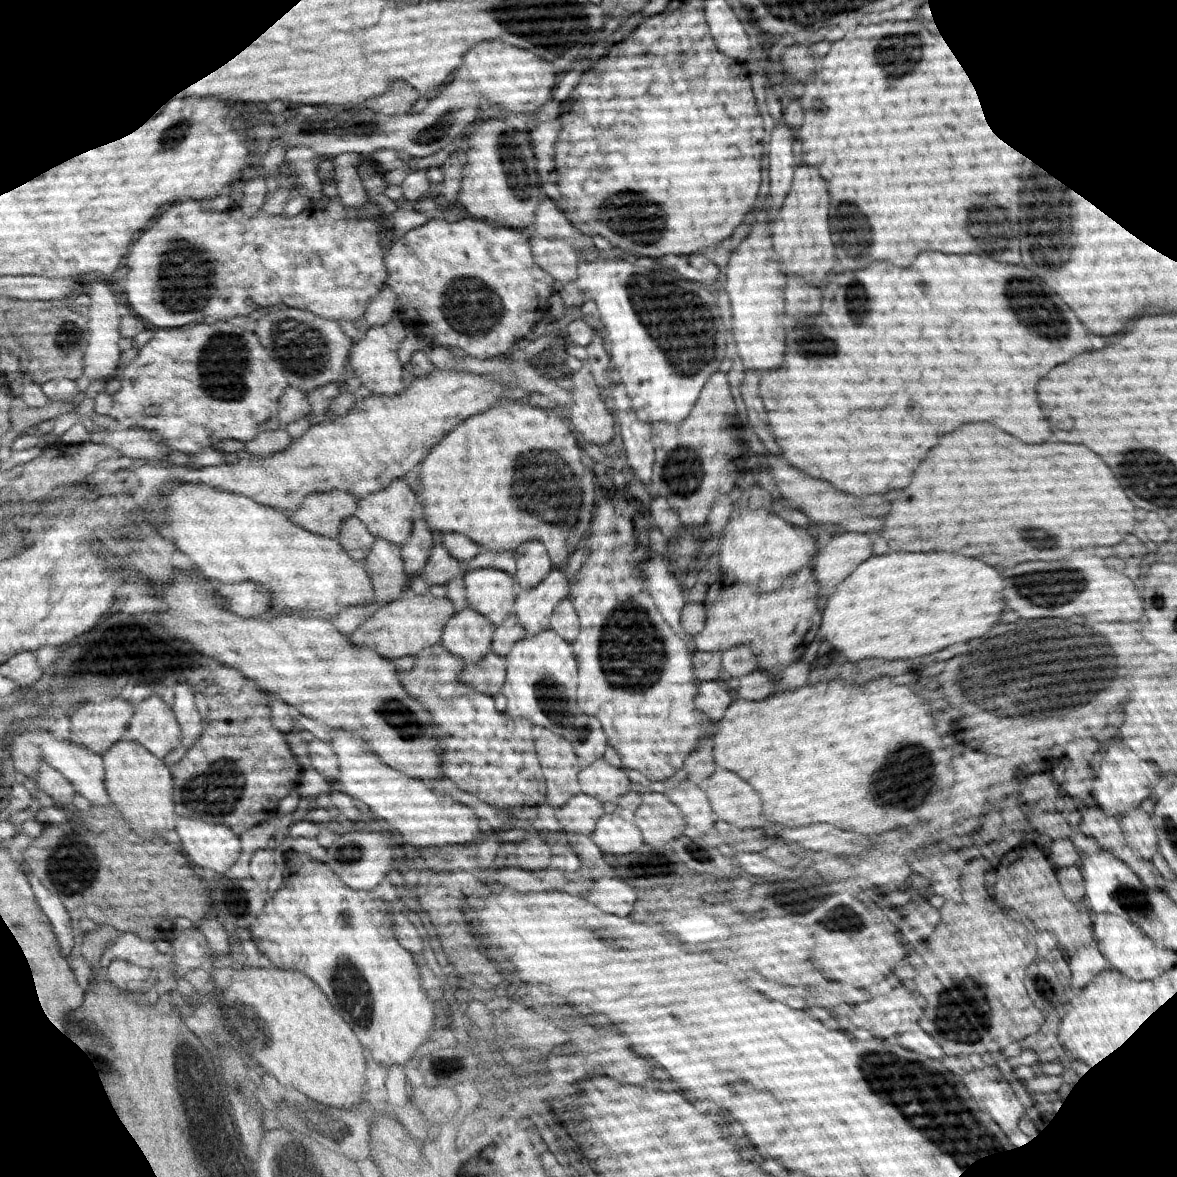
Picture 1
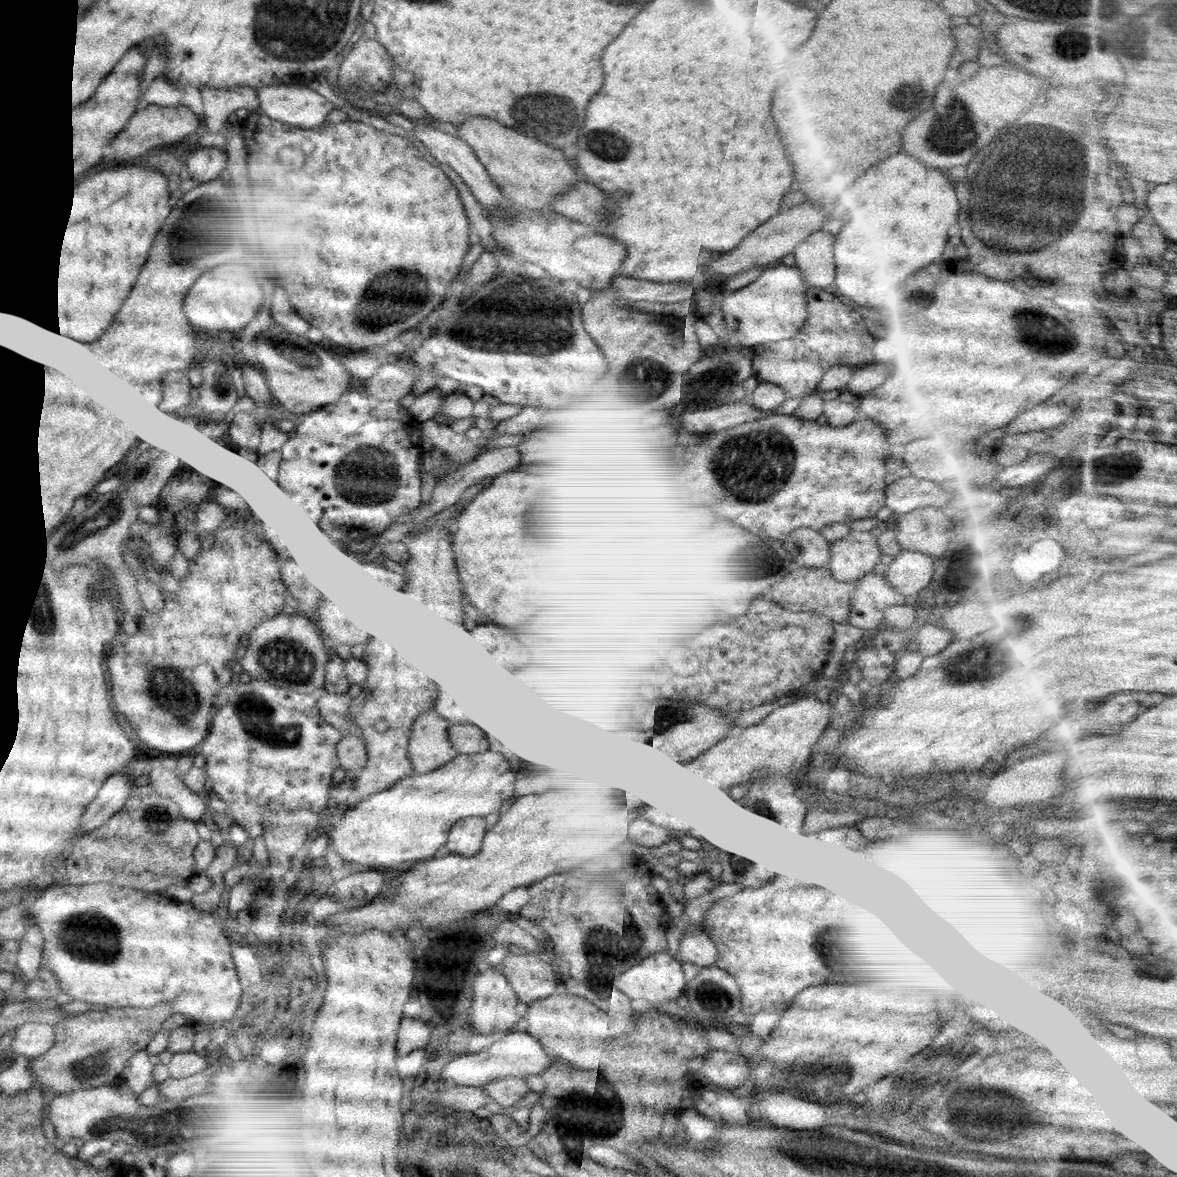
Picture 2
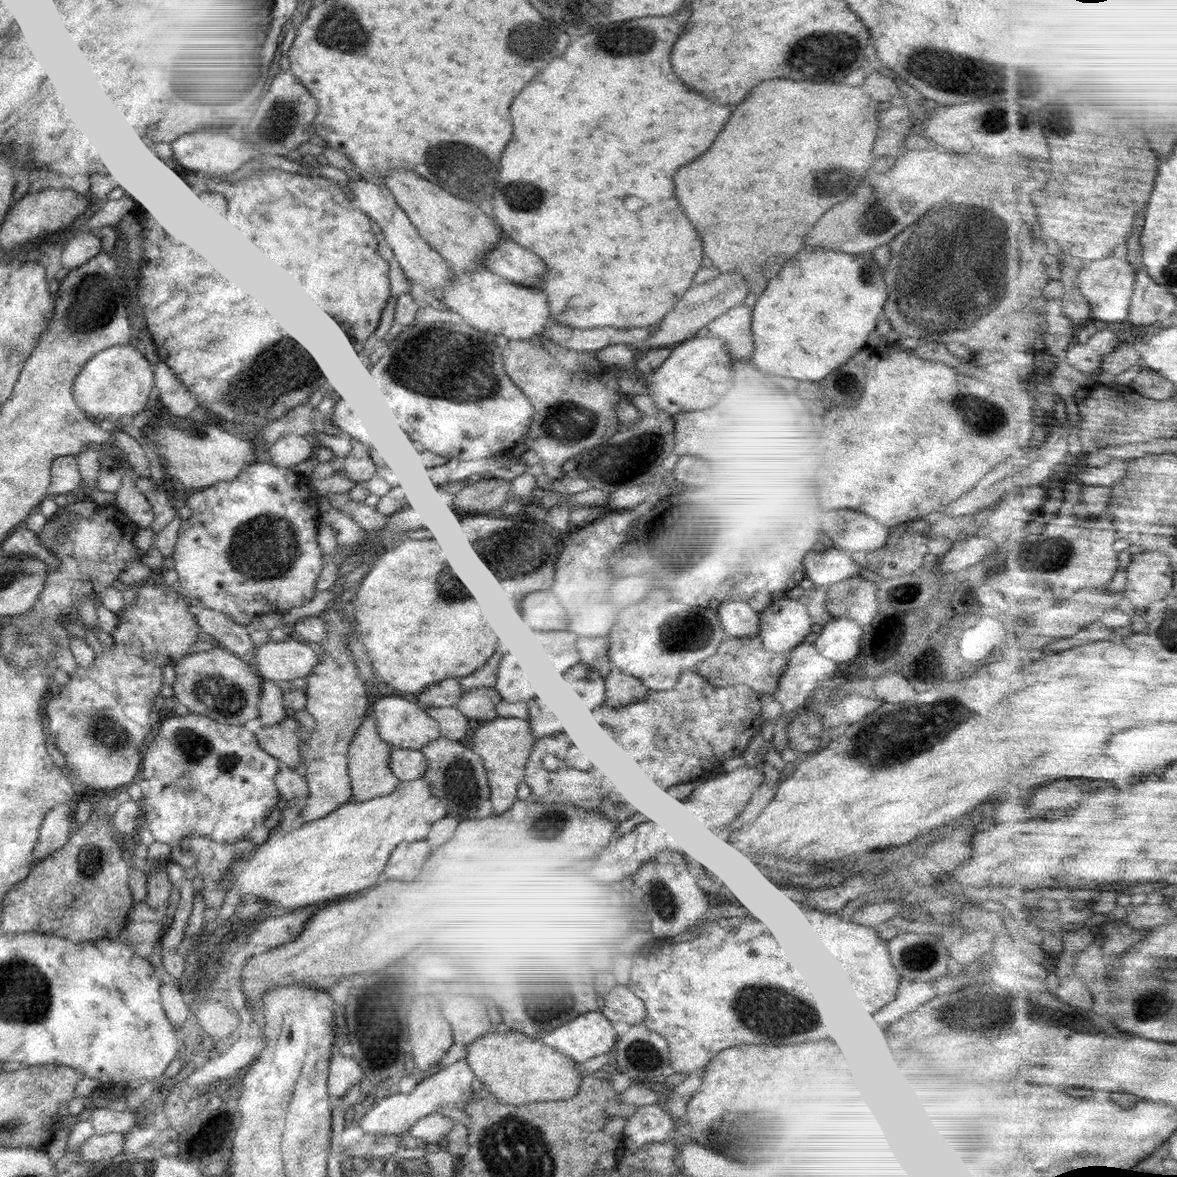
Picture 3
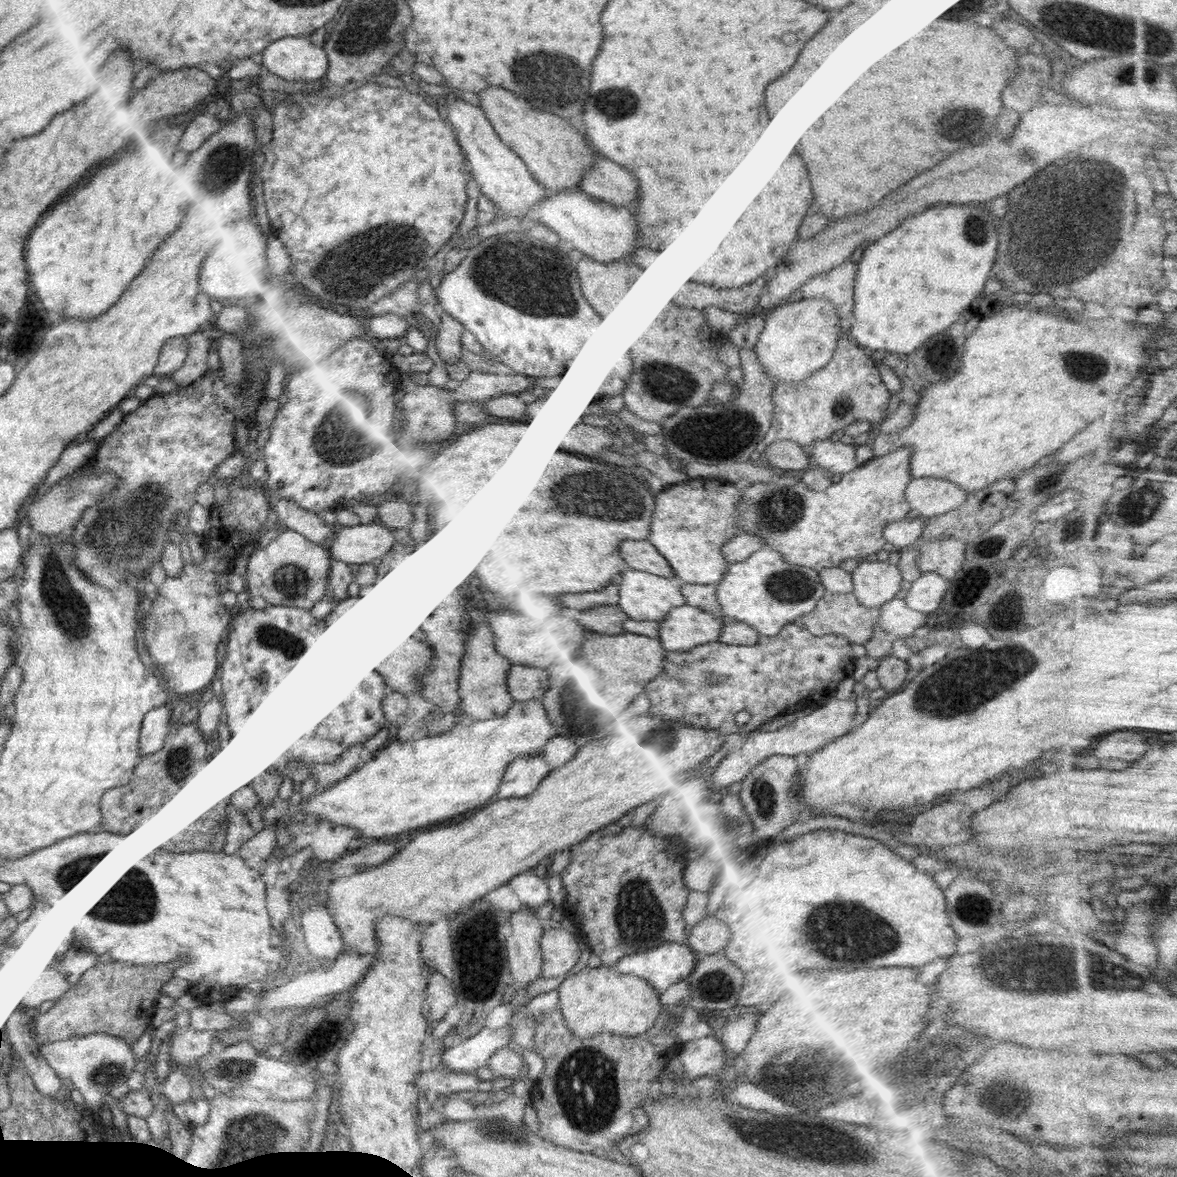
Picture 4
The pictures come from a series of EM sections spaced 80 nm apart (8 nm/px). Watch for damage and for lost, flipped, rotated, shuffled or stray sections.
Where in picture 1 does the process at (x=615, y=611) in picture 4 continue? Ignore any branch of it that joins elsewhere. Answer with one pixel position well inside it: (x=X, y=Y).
(x=439, y=569)

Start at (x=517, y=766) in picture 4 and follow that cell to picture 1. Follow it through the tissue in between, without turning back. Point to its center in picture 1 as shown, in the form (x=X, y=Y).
(x=246, y=599)

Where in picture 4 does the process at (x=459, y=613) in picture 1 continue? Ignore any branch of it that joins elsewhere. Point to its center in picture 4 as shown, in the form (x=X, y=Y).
(x=688, y=626)

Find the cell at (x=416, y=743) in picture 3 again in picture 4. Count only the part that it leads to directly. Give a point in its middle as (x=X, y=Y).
(x=521, y=641)

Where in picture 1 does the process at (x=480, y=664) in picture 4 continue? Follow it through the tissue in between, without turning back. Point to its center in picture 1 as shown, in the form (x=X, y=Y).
(x=321, y=512)

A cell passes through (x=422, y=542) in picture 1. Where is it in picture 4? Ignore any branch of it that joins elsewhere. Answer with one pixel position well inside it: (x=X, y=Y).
(x=565, y=636)

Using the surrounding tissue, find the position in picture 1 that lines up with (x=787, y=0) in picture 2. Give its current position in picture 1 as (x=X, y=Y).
(x=1045, y=410)

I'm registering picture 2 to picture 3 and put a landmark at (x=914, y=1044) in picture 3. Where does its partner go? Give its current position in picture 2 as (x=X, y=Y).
(x=953, y=1015)

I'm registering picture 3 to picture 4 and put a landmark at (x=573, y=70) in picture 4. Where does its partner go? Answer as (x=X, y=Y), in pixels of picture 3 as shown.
(x=486, y=163)

